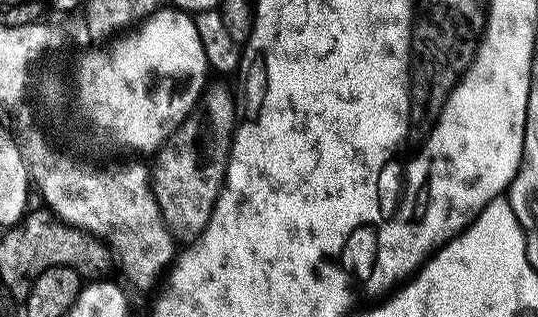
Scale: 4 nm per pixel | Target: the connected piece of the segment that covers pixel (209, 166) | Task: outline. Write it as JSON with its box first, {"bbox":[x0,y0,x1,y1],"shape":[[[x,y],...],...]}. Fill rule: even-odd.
{"bbox":[151,82,239,241],"shape":[[[210,82],[201,93],[199,109],[194,109],[173,130],[173,134],[168,143],[161,146],[156,152],[153,165],[151,164],[151,182],[155,201],[161,210],[161,216],[174,240],[192,241],[200,235],[201,230],[207,225],[211,217],[213,207],[217,203],[217,198],[225,185],[225,165],[229,161],[229,149],[233,145],[233,133],[235,124],[239,119],[239,107],[233,104],[233,95],[221,83]]]}

